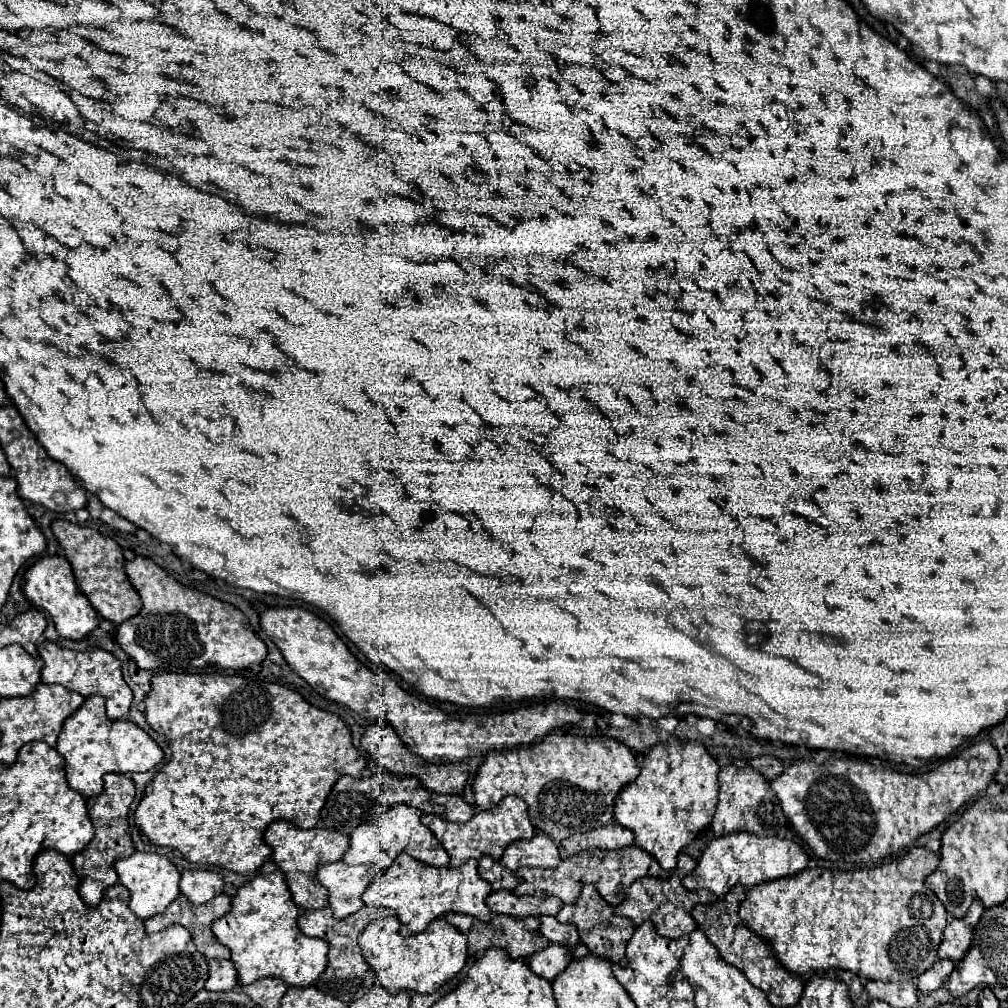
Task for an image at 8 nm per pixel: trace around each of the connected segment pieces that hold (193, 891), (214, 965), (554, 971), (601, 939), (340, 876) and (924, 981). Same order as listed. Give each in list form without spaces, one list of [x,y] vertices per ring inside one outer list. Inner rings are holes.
[[[183,870],[179,890],[189,898],[189,902],[205,904],[215,894],[223,892],[223,876],[211,870]]]
[[[209,960],[209,980],[205,984],[207,990],[213,992],[229,992],[239,986],[237,970],[231,960]]]
[[[549,944],[543,950],[537,950],[537,954],[533,954],[529,958],[529,968],[545,978],[545,980],[553,980],[561,970],[567,968],[567,964],[573,960],[573,954],[567,946],[559,946],[559,944]]]
[[[585,884],[579,898],[573,904],[563,904],[563,908],[557,914],[557,920],[575,924],[579,938],[589,948],[589,952],[603,956],[603,958],[609,958],[615,964],[619,964],[625,958],[625,946],[627,946],[627,942],[629,942],[629,938],[633,936],[633,930],[635,930],[635,924],[629,918],[617,916],[613,912],[613,906],[607,904],[599,896],[599,892],[593,884]]]
[[[337,862],[337,864],[323,864],[317,870],[317,880],[329,890],[329,906],[333,908],[333,916],[345,918],[353,912],[357,912],[363,906],[361,894],[367,890],[367,886],[381,874],[381,870],[377,870],[373,864],[363,864],[363,866],[349,866],[345,862]]]
[[[939,958],[929,970],[925,970],[921,974],[921,978],[917,978],[919,992],[929,994],[929,992],[937,990],[947,980],[947,976],[953,972],[953,968],[955,968],[955,962],[951,962],[949,958]]]

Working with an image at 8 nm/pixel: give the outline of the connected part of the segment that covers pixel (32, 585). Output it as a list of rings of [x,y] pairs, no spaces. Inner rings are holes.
[[[45,556],[45,558],[37,560],[25,572],[25,582],[21,586],[21,592],[25,594],[25,598],[35,608],[47,612],[53,618],[55,628],[57,628],[57,632],[63,638],[79,640],[79,638],[89,634],[99,624],[99,614],[93,610],[89,600],[83,596],[79,586],[75,584],[75,576],[73,576],[71,564],[65,558],[61,558],[61,556]]]

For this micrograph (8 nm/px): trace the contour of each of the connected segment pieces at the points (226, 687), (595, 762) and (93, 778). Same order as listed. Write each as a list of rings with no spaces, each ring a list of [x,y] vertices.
[[[173,672],[155,674],[151,678],[151,692],[145,698],[145,718],[147,718],[147,724],[157,734],[169,738],[169,748],[171,748],[173,758],[153,776],[143,800],[137,806],[135,822],[141,828],[141,832],[151,840],[151,844],[177,848],[189,862],[195,862],[195,864],[219,866],[219,868],[227,868],[227,870],[241,872],[241,874],[255,872],[271,856],[271,848],[265,844],[263,834],[273,820],[289,820],[301,828],[315,828],[319,820],[319,812],[333,784],[339,780],[339,776],[351,774],[353,778],[361,778],[361,772],[365,768],[365,758],[353,746],[351,732],[347,724],[341,720],[341,716],[319,710],[307,704],[299,692],[271,682],[255,682],[255,680],[242,676],[229,676],[229,674],[173,674]]]
[[[551,732],[533,746],[509,748],[509,750],[489,750],[485,754],[483,764],[477,770],[477,776],[473,782],[473,794],[475,794],[475,804],[481,806],[483,810],[493,808],[497,802],[501,802],[509,794],[523,798],[529,806],[529,818],[531,818],[533,826],[543,830],[545,834],[549,834],[553,840],[561,842],[563,838],[569,838],[569,836],[581,834],[581,832],[589,832],[597,826],[611,822],[615,796],[637,774],[639,774],[639,764],[635,760],[633,750],[627,748],[623,742],[617,742],[615,738],[609,738],[609,736],[585,738],[585,736]]]
[[[93,694],[85,698],[77,712],[73,712],[59,734],[59,754],[65,758],[67,782],[85,798],[97,796],[103,790],[103,774],[107,772],[147,772],[163,760],[163,750],[157,742],[131,720],[109,720],[105,716],[103,698]]]

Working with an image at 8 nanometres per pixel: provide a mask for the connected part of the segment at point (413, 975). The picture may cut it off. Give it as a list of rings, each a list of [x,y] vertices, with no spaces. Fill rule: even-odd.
[[[397,916],[379,918],[365,926],[359,936],[361,952],[365,960],[373,966],[373,974],[377,974],[379,982],[385,986],[389,994],[397,990],[415,990],[419,994],[433,994],[439,990],[449,978],[453,978],[467,960],[467,938],[465,934],[445,922],[443,918],[435,918],[423,932],[413,936],[399,934]]]

